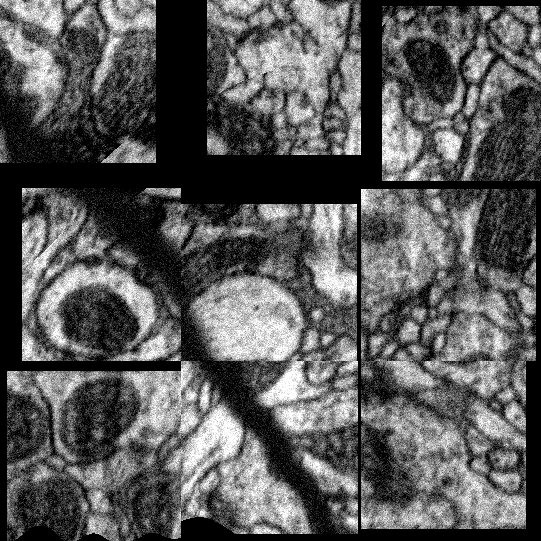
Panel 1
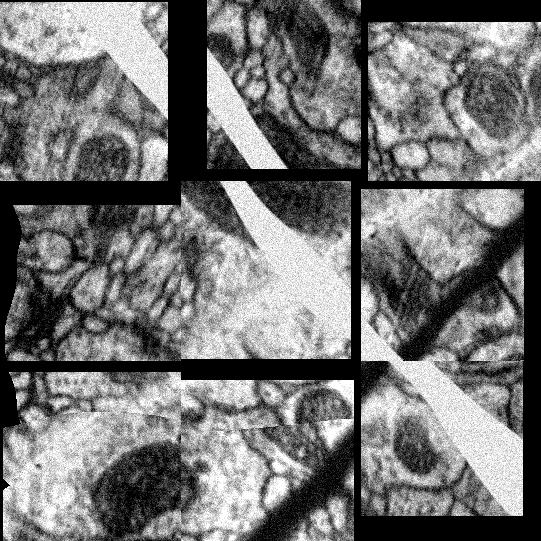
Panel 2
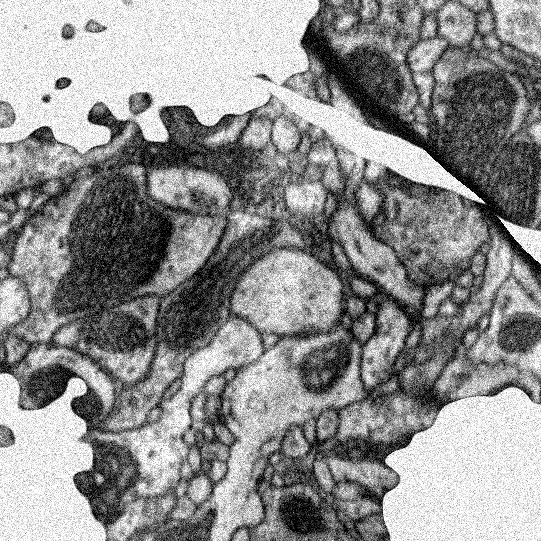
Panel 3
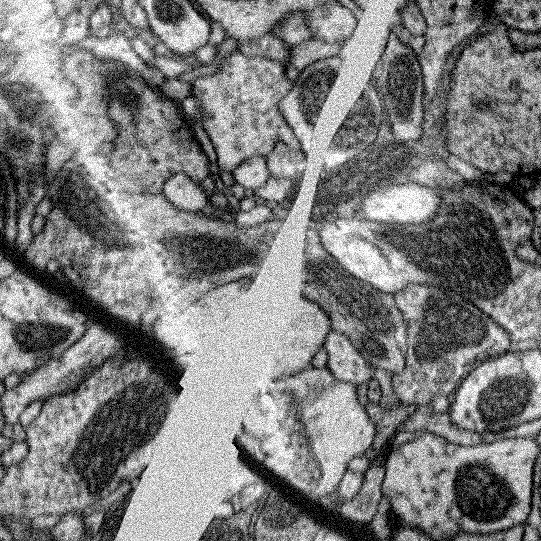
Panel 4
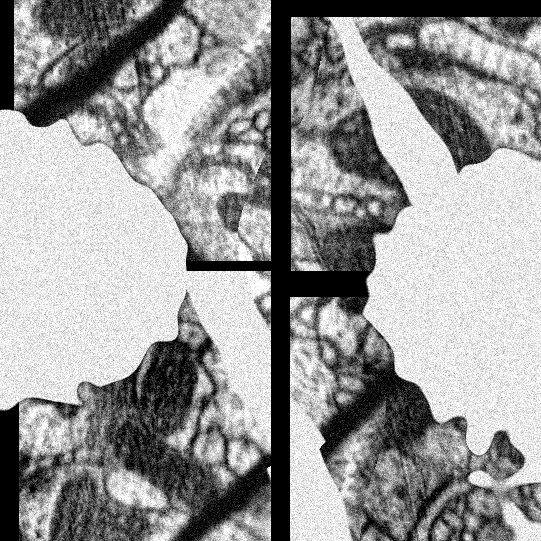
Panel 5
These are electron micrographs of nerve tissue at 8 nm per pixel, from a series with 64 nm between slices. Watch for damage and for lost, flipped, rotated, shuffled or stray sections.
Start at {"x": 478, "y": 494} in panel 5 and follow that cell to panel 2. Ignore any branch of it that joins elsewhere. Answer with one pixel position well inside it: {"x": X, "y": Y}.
{"x": 143, "y": 248}

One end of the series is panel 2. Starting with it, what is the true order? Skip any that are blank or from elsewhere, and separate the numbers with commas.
2, 4, 5, 1, 3

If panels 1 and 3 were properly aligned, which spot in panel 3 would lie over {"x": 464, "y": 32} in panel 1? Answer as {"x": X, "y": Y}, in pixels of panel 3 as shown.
{"x": 405, "y": 31}

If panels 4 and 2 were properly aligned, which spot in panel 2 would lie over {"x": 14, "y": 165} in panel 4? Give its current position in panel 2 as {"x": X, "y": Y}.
{"x": 135, "y": 145}

